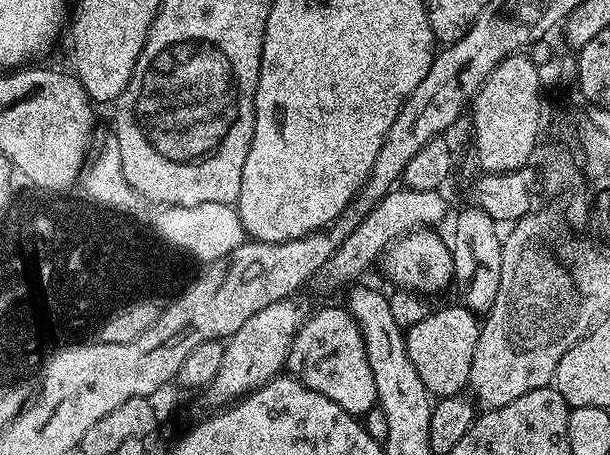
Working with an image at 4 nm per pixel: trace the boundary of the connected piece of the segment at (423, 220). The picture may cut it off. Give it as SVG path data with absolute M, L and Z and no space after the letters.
M392 189L380 203L363 218L361 225L341 241L333 257L321 268L317 276L317 284L323 291L329 291L339 285L352 284L358 275L371 267L371 262L378 260L389 246L396 240L416 231L419 228L434 228L447 215L447 199L442 190L408 191Z

